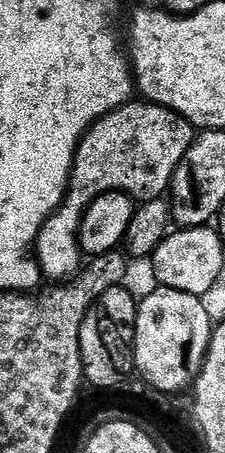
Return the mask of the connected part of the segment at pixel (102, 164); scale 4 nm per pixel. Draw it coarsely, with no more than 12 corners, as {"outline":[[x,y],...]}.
{"outline":[[132,100],[88,128],[33,247],[44,279],[80,272],[83,213],[114,190],[164,197],[196,127]]}

